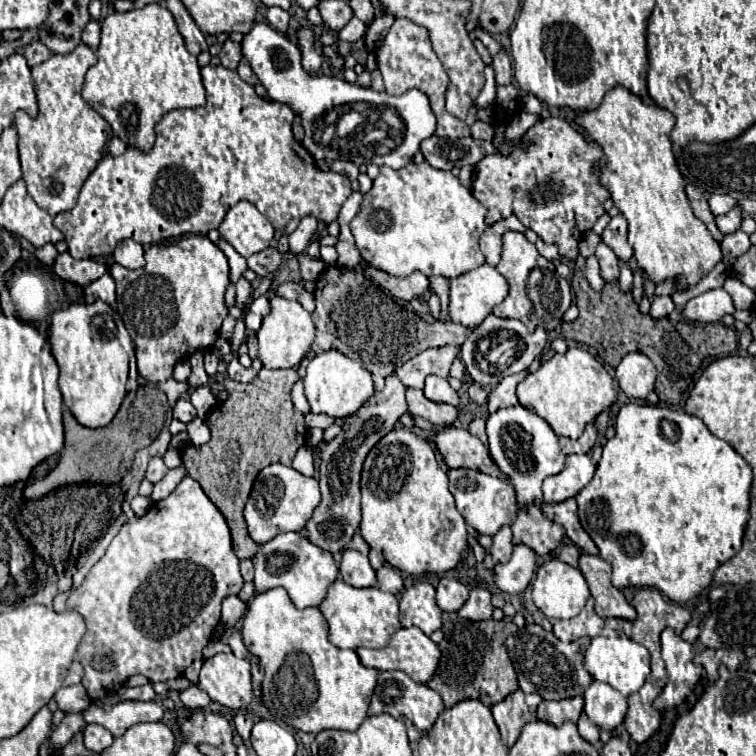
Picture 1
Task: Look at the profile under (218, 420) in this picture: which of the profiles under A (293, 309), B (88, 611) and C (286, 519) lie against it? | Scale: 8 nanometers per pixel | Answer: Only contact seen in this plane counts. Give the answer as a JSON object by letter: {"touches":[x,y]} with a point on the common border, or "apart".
{"A":{"touches":[278,368]},"B":{"touches":[219,512]},"C":{"touches":[249,495]}}

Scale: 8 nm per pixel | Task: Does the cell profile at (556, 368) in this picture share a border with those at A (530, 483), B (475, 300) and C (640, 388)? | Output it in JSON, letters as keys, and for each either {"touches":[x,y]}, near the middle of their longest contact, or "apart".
{"A":{"touches":[540,417]},"B":"apart","C":{"touches":[616,384]}}

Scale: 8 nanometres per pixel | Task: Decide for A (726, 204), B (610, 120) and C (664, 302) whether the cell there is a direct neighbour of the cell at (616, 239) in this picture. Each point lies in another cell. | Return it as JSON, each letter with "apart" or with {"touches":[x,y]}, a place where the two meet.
{"A":"apart","B":{"touches":[627,235]},"C":"apart"}

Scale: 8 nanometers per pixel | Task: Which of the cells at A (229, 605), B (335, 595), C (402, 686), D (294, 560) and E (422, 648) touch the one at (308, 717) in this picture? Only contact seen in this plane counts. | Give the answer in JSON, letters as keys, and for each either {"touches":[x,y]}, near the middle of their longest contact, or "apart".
{"A":{"touches":[244,614]},"B":{"touches":[328,632]},"C":{"touches":[372,693]},"D":{"touches":[289,597]},"E":{"touches":[363,664]}}

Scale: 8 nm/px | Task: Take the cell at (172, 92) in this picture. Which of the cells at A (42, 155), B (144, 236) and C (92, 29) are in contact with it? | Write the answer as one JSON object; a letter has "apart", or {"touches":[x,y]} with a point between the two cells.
{"A":{"touches":[87,101]},"B":{"touches":[172,110]},"C":{"touches":[100,35]}}

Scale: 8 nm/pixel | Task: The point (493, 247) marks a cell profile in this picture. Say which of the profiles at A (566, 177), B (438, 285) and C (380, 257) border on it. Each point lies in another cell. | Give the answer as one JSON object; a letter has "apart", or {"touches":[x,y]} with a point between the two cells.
{"A":{"touches":[494,222]},"B":"apart","C":{"touches":[479,245]}}

